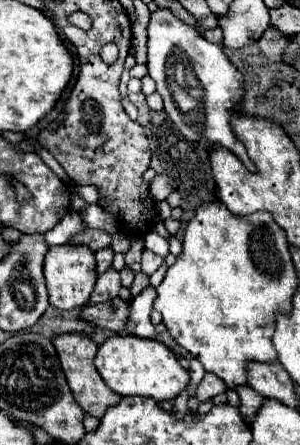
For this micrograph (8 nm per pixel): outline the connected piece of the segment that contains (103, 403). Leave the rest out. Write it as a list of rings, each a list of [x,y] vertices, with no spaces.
[[[72,333],[72,335],[64,335],[64,337],[56,337],[54,347],[58,351],[62,369],[66,373],[68,385],[70,385],[70,391],[72,391],[76,403],[84,409],[84,413],[100,419],[106,413],[108,407],[120,403],[120,395],[112,393],[112,389],[108,389],[108,385],[104,383],[104,379],[100,377],[100,373],[94,367],[94,357],[98,353],[98,345],[94,341],[88,341],[86,337],[80,337],[80,335]]]

